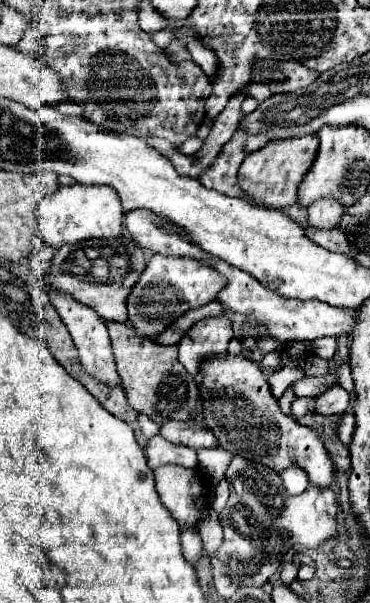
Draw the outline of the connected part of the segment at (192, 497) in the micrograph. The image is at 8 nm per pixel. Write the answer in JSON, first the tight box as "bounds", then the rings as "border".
{"bounds":[155,465,211,531],"border":[[[163,465],[155,469],[155,483],[157,483],[157,493],[159,493],[161,503],[169,509],[171,517],[179,523],[181,531],[183,529],[195,531],[201,523],[203,513],[209,509],[209,503],[211,503],[209,479],[199,469],[187,471],[187,467],[179,467],[179,465]]]}

